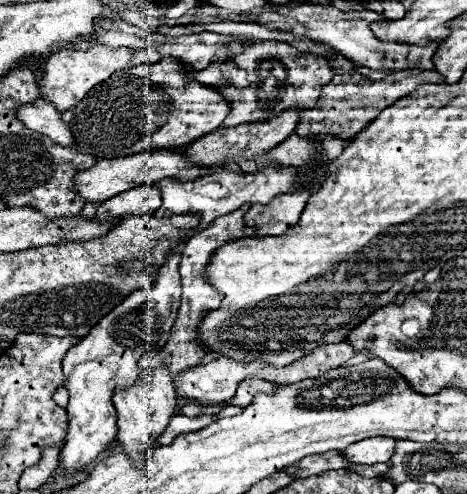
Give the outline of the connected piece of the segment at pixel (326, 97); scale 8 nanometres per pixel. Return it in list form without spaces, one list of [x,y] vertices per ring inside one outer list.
[[[401,70],[387,74],[389,78],[381,82],[371,82],[359,72],[335,74],[333,80],[323,88],[323,94],[315,108],[303,110],[301,120],[297,122],[295,134],[303,138],[323,138],[335,136],[341,140],[351,140],[359,134],[381,110],[391,106],[395,100],[413,92],[419,86],[419,70]]]

